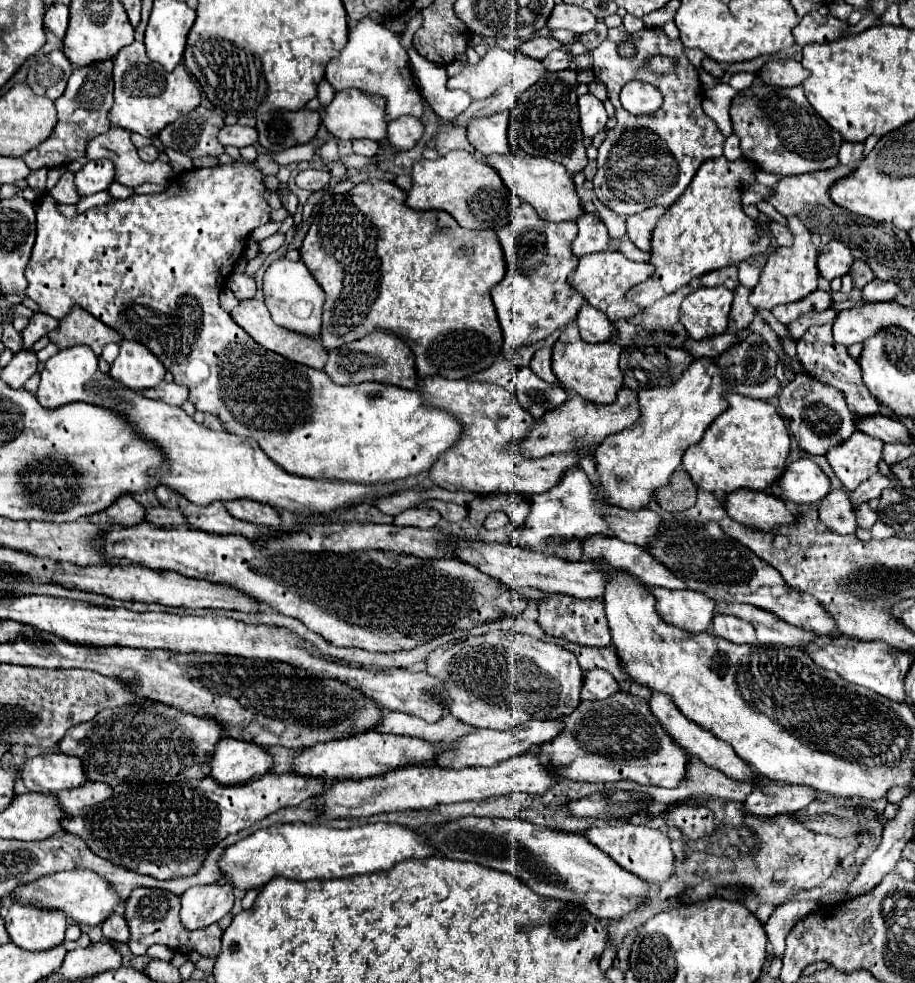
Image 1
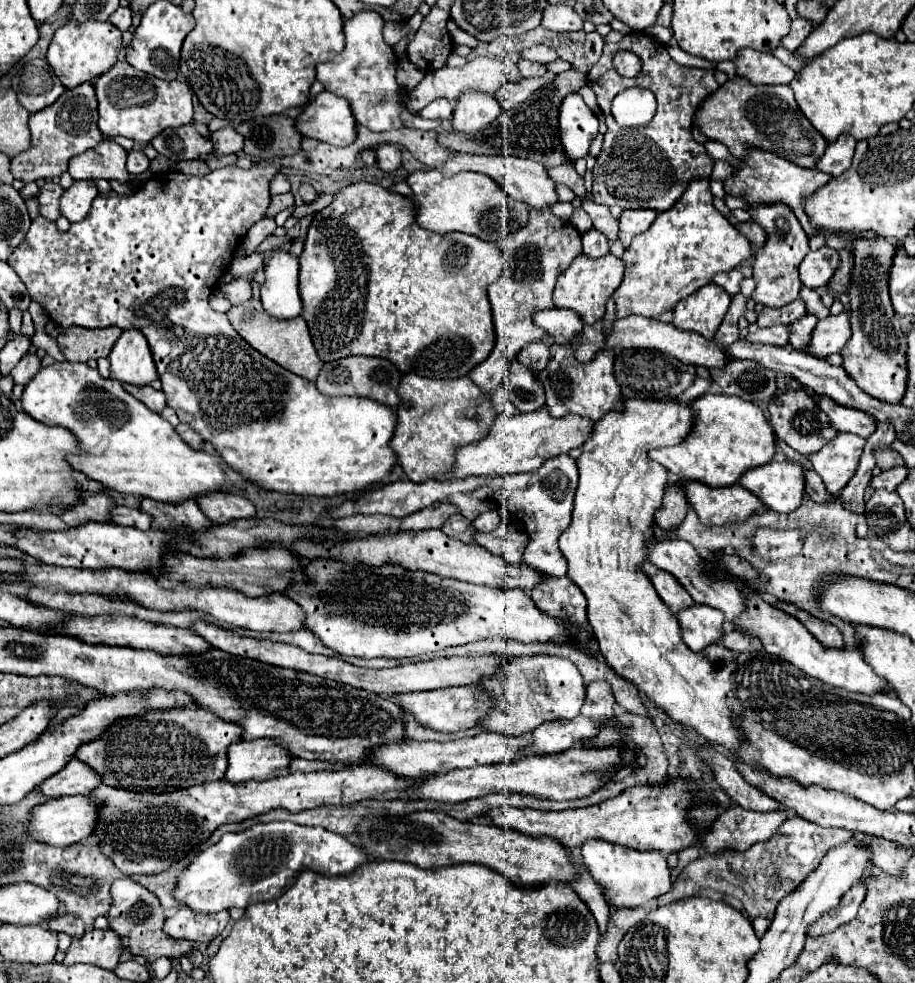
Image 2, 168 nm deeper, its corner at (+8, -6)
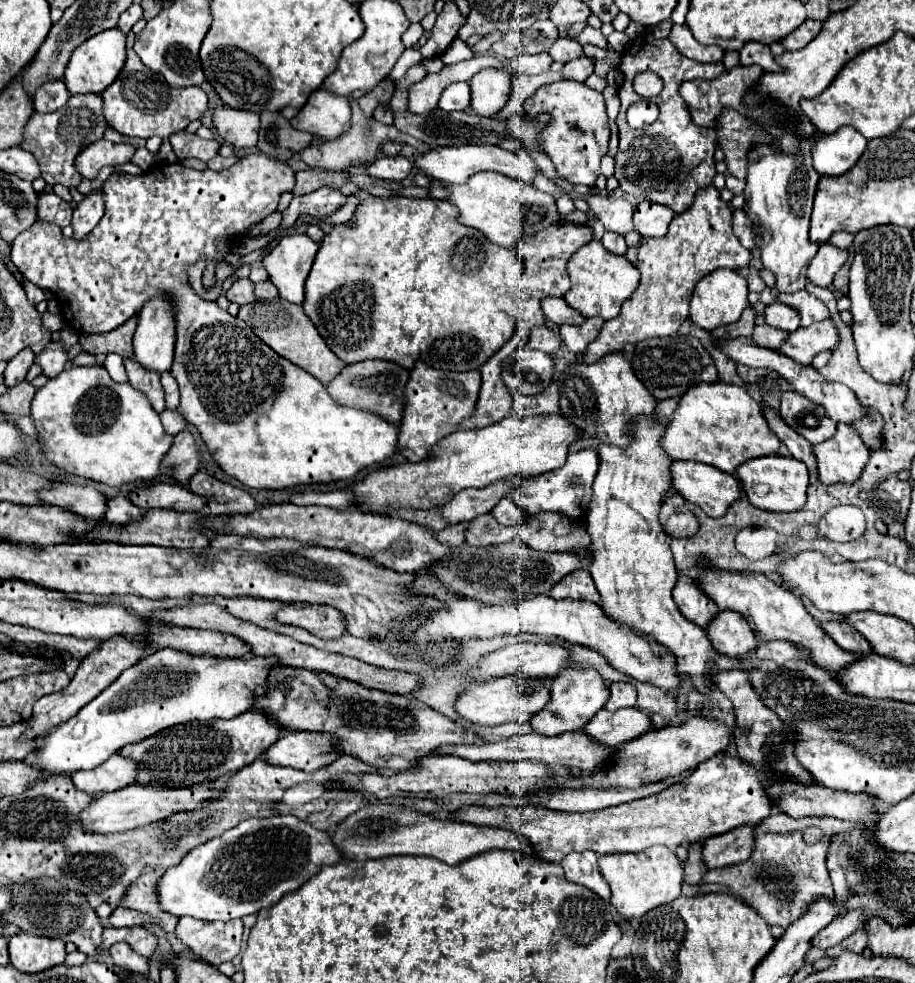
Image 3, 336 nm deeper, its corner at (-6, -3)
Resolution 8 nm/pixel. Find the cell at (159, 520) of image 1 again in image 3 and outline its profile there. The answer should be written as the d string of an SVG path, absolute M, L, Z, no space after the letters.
M110 498L108 500L108 512L106 512L106 520L112 524L132 524L142 520L146 514L142 508L134 506L128 498Z

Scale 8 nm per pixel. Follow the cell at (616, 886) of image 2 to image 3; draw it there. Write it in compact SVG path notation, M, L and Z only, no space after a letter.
M664 846L646 848L644 852L628 854L608 854L598 858L600 872L612 890L612 906L626 918L642 918L646 912L660 904L668 904L680 896L684 868L678 856Z

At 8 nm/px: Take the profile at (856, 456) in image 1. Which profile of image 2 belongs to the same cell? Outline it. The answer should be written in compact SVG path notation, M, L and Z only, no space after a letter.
M838 433L834 439L830 439L830 443L826 443L826 447L808 457L812 469L822 477L824 487L830 491L830 495L838 495L842 487L846 487L846 483L852 479L864 443L866 439L860 435Z

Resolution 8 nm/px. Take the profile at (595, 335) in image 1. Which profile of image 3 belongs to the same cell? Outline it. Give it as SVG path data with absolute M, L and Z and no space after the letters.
M546 298L546 300L542 300L542 312L548 320L552 320L558 326L562 326L562 324L580 326L586 320L584 316L580 316L580 312L576 312L572 306L568 306L564 298Z

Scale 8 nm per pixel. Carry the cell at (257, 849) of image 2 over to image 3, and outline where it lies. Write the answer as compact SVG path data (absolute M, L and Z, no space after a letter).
M278 814L268 818L248 818L222 836L196 846L178 866L170 868L158 882L160 906L174 916L192 916L210 922L242 918L246 914L256 914L260 908L276 904L284 894L298 890L320 864L336 864L338 860L344 860L344 852L332 842L332 836L296 816Z

